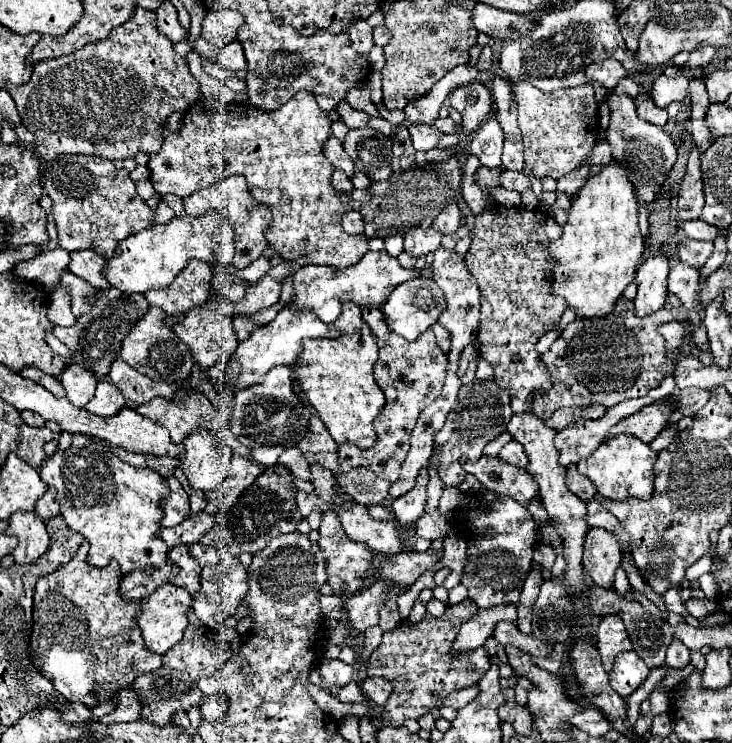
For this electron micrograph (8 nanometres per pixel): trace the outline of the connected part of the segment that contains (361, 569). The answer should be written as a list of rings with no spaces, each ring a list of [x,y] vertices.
[[[333,510],[323,514],[323,522],[319,528],[319,542],[317,542],[327,558],[327,582],[331,584],[333,592],[341,598],[349,598],[353,594],[359,594],[365,586],[369,586],[369,580],[375,572],[373,566],[373,552],[367,548],[365,542],[355,542],[347,538],[345,530],[341,528],[341,522]]]

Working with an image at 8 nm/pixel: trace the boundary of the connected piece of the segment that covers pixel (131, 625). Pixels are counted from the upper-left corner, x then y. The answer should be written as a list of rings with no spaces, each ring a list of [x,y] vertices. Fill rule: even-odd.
[[[81,542],[71,562],[37,580],[31,660],[69,702],[95,706],[113,688],[125,688],[137,676],[155,672],[161,666],[161,656],[145,646],[135,622],[143,600],[123,598],[119,592],[123,578],[119,564],[111,562],[103,568],[91,566],[87,562],[85,542]]]

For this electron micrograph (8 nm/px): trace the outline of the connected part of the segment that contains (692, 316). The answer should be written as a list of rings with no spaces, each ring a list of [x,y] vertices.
[[[677,262],[669,272],[669,292],[679,298],[689,313],[689,320],[695,325],[699,325],[702,321],[702,314],[696,301],[700,284],[699,270],[693,266],[685,266],[683,262]]]

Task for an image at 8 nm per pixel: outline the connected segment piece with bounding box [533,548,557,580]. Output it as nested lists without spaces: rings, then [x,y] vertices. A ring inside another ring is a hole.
[[[535,548],[535,554],[533,554],[533,560],[535,562],[541,562],[545,566],[545,580],[551,578],[551,566],[555,562],[557,554],[553,548]]]

